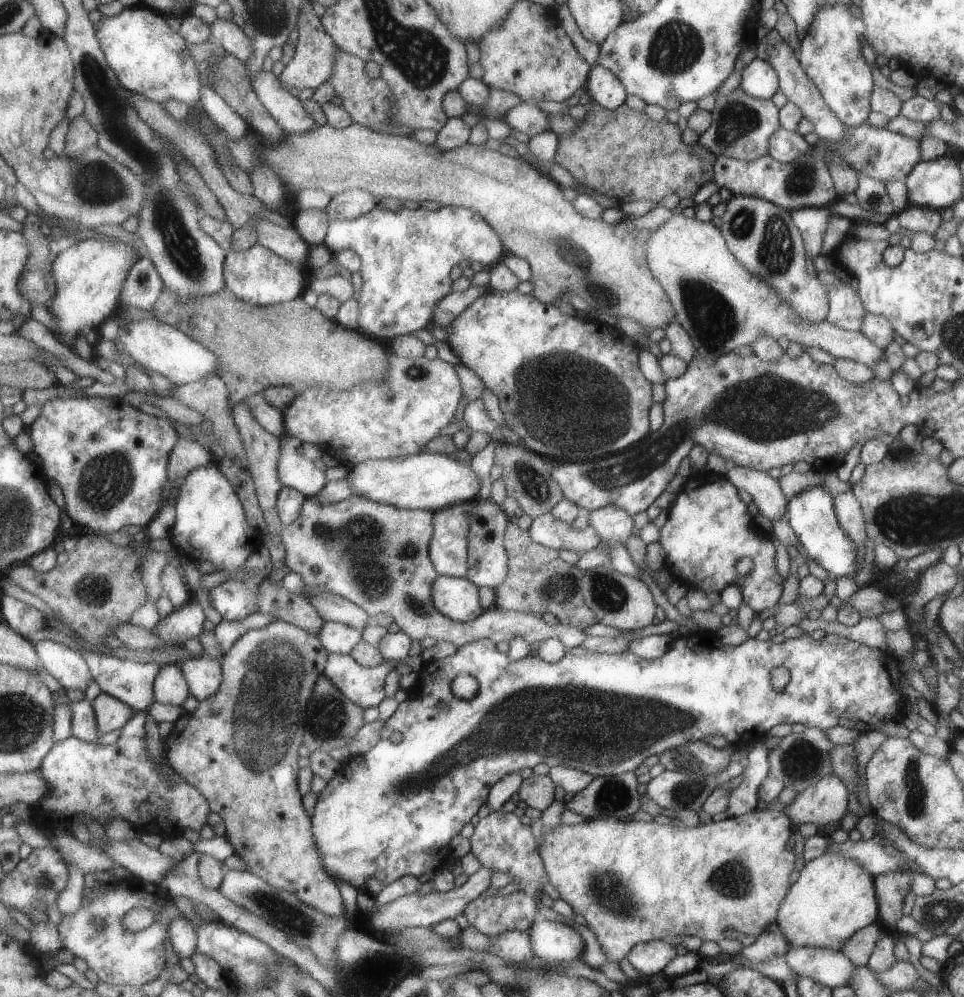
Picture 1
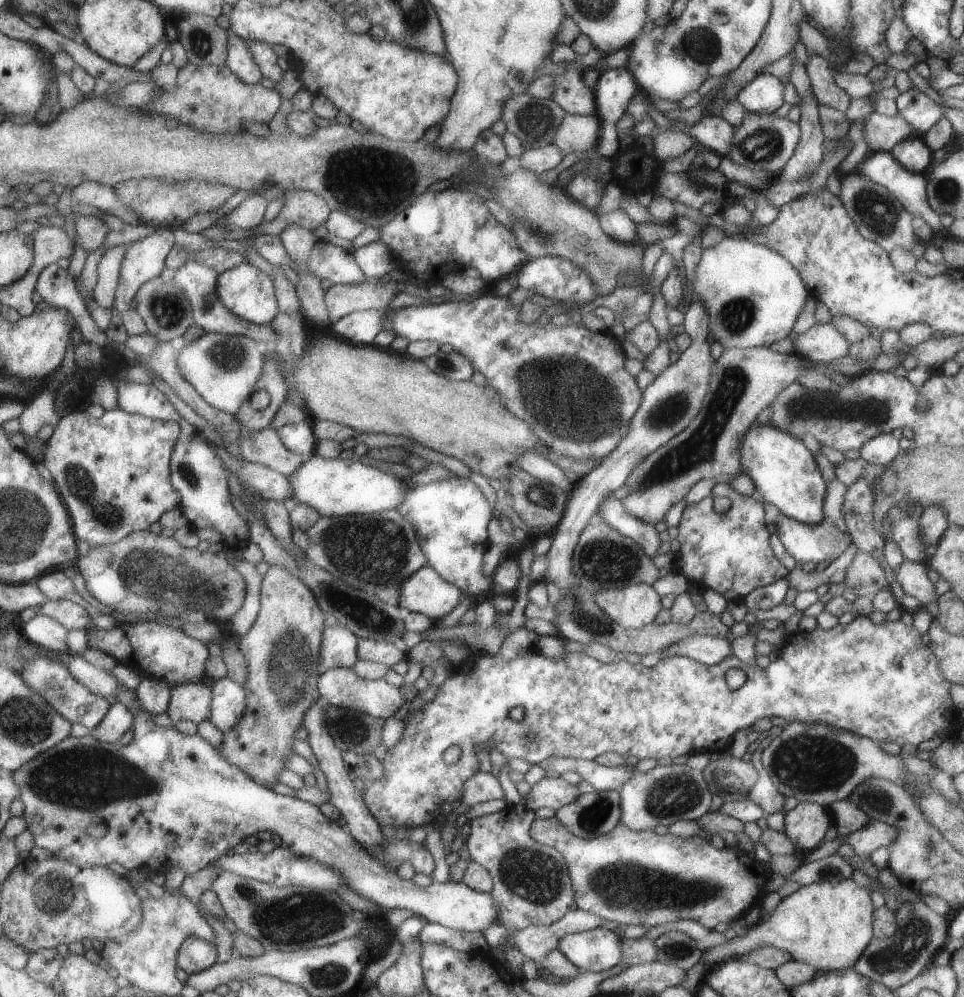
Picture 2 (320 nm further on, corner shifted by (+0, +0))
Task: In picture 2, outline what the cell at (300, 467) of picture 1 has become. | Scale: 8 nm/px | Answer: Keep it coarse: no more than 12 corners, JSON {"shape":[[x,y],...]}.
{"shape":[[277,429],[239,435],[242,457],[285,476],[309,458],[287,448]]}

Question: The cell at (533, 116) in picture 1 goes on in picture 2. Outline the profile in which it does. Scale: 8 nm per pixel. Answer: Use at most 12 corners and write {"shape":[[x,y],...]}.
{"shape":[[565,113],[553,144],[565,155],[596,150],[596,113]]}

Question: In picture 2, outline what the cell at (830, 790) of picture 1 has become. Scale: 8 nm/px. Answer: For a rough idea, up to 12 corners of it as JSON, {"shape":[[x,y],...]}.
{"shape":[[807,801],[784,814],[783,834],[797,852],[823,842],[828,808]]}

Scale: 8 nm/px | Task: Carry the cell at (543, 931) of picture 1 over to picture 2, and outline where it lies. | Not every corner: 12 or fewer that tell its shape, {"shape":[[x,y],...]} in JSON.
{"shape":[[618,931],[569,933],[557,949],[581,971],[619,969]]}

